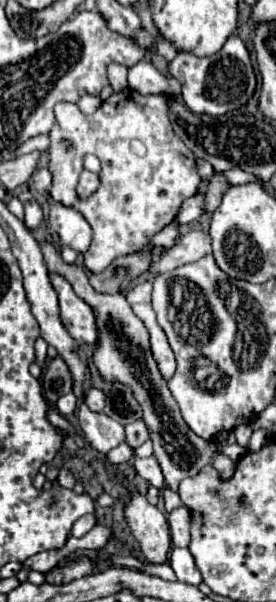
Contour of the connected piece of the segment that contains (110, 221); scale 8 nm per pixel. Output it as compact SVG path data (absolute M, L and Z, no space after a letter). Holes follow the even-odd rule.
M132 88L114 92L102 106L86 116L76 104L58 102L54 106L56 122L50 130L48 170L52 172L52 198L78 210L94 230L84 264L100 274L116 258L140 250L156 232L168 226L182 202L196 194L200 176L192 150L174 134L168 118L170 96L140 94ZM64 148L70 148L68 152ZM94 154L102 162L100 188L88 200L76 196L82 158Z

